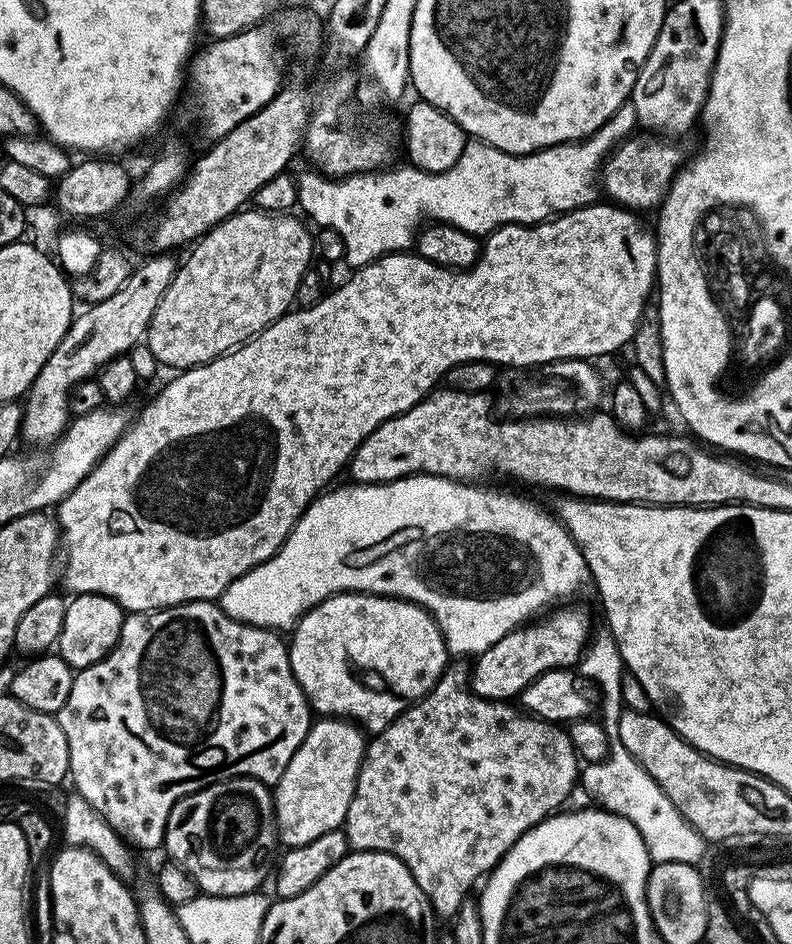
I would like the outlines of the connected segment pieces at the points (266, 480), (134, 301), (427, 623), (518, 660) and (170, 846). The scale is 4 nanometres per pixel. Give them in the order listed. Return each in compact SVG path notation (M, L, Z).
M612 202L600 203L575 208L539 224L504 224L495 232L487 233L473 268L443 268L408 250L381 256L363 268L355 269L341 288L333 292L331 289L314 306L289 310L273 320L269 328L225 356L173 375L176 377L141 410L137 420L129 423L115 446L55 509L55 519L62 529L62 576L64 572L64 584L69 593L96 592L116 601L129 613L150 613L157 608L187 604L189 600L219 601L220 595L237 578L249 572L255 564L269 560L284 545L298 518L333 483L331 480L343 468L345 471L360 443L382 422L410 410L419 400L425 399L454 366L485 360L497 366L509 364L512 368L532 368L535 364L555 365L562 360L588 362L593 359L591 356L608 356L619 348L627 349L645 308L649 307L648 295L654 292L656 237L636 221L635 211Z
M156 254L153 260L137 267L124 281L118 294L97 304L87 305L84 313L77 315L66 330L62 342L50 354L46 366L28 387L23 401L24 421L20 424L20 436L28 446L51 446L64 433L70 423L68 397L76 384L95 377L101 368L119 356L130 353L133 347L145 339L148 324L154 310L166 294L170 282L176 276L178 260L172 254Z
M337 592L301 616L291 636L288 644L290 666L311 711L324 718L351 718L361 725L368 724L367 731L372 734L383 732L409 705L423 700L437 687L450 661L436 619L420 605L411 600L398 600L395 596Z
M560 608L553 616L548 616L545 620L540 619L533 619L515 628L510 634L506 634L506 638L494 642L490 650L475 657L476 669L472 672L470 688L477 697L493 702L519 697L531 680L538 678L548 669L567 669L581 659L590 640L586 621L572 620L572 612L568 608Z
M236 776L232 780L219 780L217 784L206 786L194 794L182 797L178 803L170 810L170 818L164 827L163 851L168 851L167 859L174 864L180 864L186 874L196 883L197 889L206 896L245 896L251 892L257 891L261 887L260 883L264 879L269 879L270 868L268 872L268 859L272 856L272 851L278 848L278 837L276 835L276 810L272 807L273 793L269 785L263 784L261 780L252 780L249 776Z

